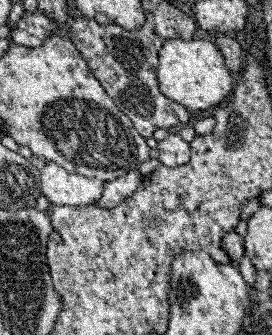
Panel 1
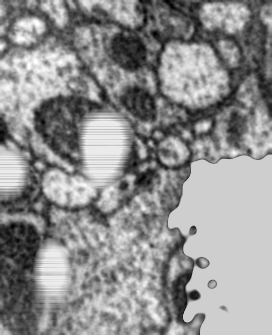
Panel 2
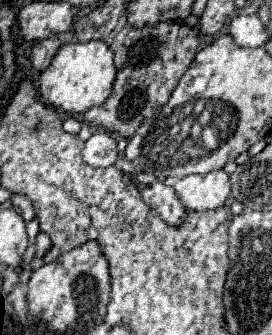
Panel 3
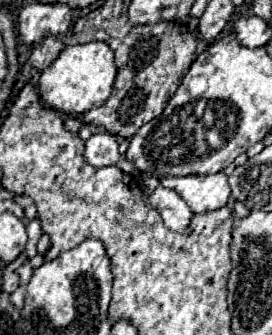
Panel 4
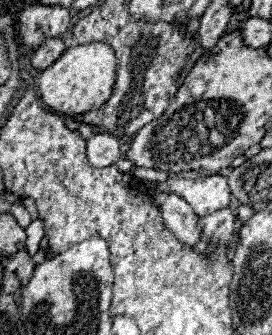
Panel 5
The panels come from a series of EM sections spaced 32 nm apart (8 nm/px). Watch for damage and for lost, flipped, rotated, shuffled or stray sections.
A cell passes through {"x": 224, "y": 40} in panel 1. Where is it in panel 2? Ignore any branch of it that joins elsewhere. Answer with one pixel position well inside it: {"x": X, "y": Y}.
{"x": 230, "y": 51}

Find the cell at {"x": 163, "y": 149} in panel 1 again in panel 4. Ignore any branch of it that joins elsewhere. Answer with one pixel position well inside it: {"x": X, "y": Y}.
{"x": 101, "y": 150}

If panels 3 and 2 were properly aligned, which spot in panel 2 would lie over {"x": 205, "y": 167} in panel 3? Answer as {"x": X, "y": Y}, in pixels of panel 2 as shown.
{"x": 66, "y": 167}

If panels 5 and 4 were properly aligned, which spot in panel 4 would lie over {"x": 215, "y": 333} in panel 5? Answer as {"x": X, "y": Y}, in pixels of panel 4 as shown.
{"x": 215, "y": 333}

